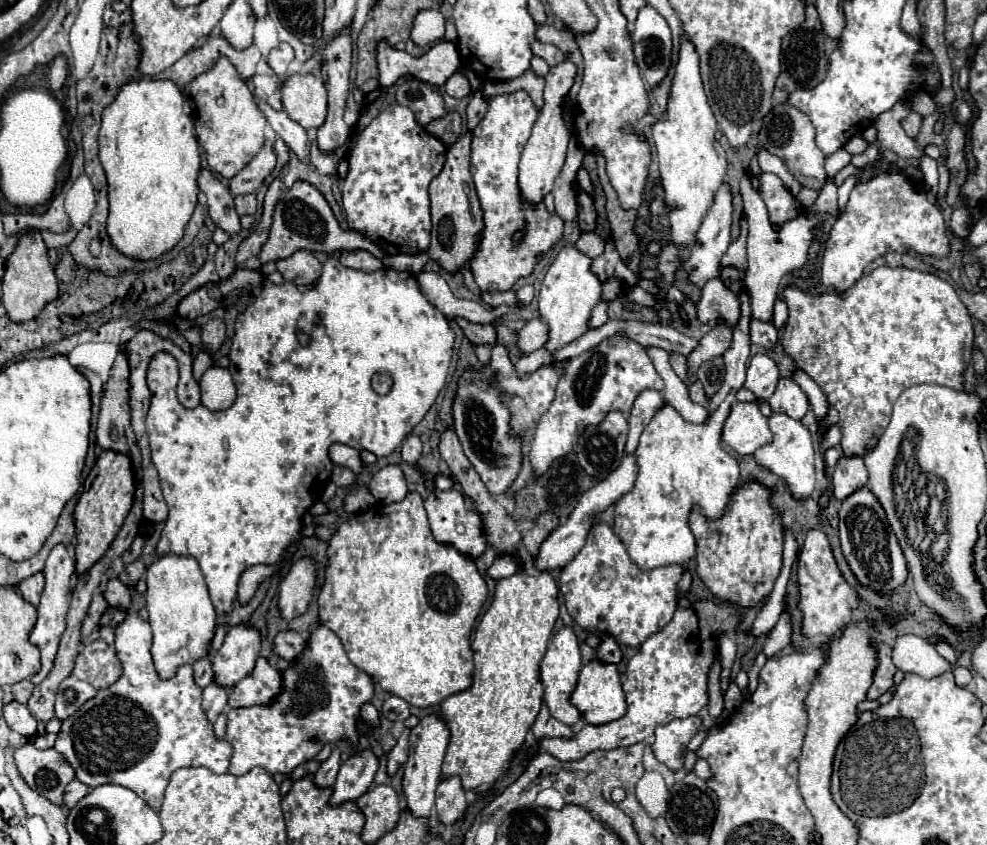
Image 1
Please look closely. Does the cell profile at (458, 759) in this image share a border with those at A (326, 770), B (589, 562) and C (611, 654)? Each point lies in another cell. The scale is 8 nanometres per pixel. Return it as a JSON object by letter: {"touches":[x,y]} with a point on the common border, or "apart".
{"A":"apart","B":{"touches":[558,586]},"C":"apart"}

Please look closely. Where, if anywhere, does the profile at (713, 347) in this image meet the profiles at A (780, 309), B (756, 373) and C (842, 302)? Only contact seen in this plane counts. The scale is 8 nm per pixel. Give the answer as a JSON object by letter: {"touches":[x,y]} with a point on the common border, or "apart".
{"A":"apart","B":"apart","C":"apart"}

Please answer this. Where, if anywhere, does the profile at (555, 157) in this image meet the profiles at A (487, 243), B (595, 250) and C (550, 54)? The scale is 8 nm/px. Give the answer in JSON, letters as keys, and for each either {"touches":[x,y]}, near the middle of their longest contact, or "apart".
{"A":{"touches":[519,162]},"B":"apart","C":{"touches":[559,62]}}

